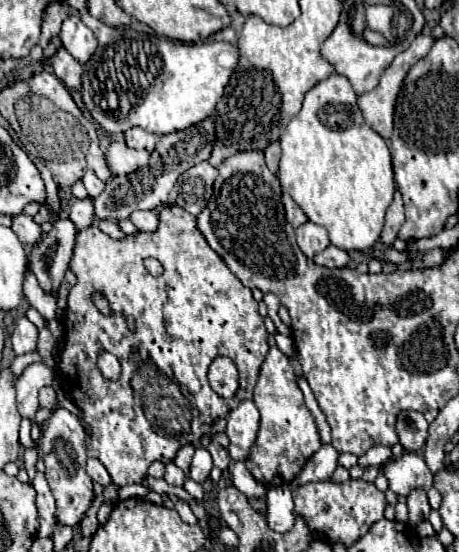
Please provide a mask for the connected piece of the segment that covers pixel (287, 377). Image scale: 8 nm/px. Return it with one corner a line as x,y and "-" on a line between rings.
276,345
270,347
262,363
258,383
254,387
254,405
260,411
260,431
244,463
252,477
268,489
288,485
296,479
308,457
316,453
322,443
314,417
304,405
304,397
298,389
296,373
290,365
290,359

